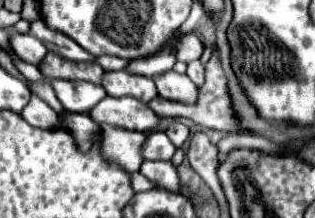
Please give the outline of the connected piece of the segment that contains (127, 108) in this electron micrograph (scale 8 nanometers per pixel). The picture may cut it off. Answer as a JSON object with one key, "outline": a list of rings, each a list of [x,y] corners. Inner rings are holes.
{"outline":[[[104,97],[88,115],[96,123],[112,123],[132,131],[154,131],[160,123],[160,117],[136,97]]]}

